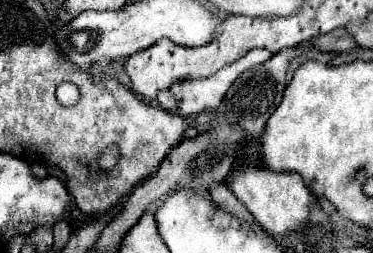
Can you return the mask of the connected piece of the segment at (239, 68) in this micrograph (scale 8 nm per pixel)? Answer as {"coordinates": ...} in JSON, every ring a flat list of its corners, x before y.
{"coordinates":[[250,50,244,58,240,58,240,62,224,66,222,70,218,70,218,74,198,80,176,82,176,86,170,86,170,92,178,100,180,114,190,116,200,114,204,110,216,110,222,104,232,82,250,68,264,64,270,56,272,54,268,54,266,50]]}

